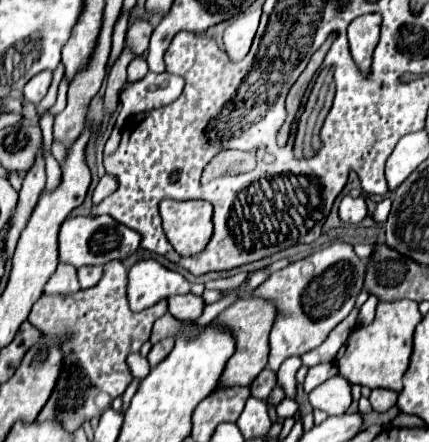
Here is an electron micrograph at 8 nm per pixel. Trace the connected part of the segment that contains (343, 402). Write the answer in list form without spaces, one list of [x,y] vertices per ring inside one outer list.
[[[334,375],[312,389],[308,393],[308,399],[314,409],[322,409],[328,415],[346,413],[352,403],[352,383],[348,383],[348,379],[344,379],[342,375]]]

